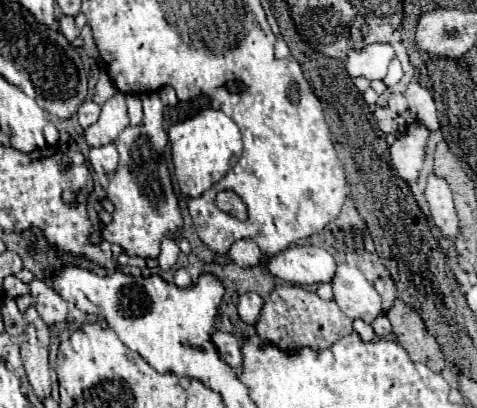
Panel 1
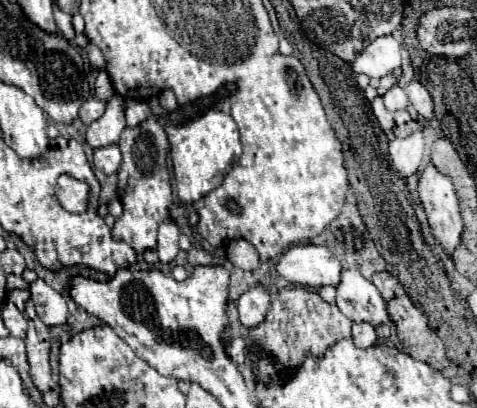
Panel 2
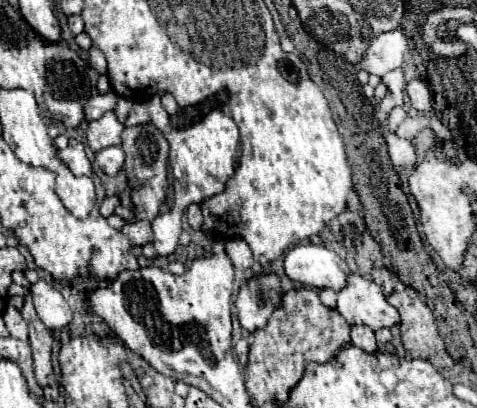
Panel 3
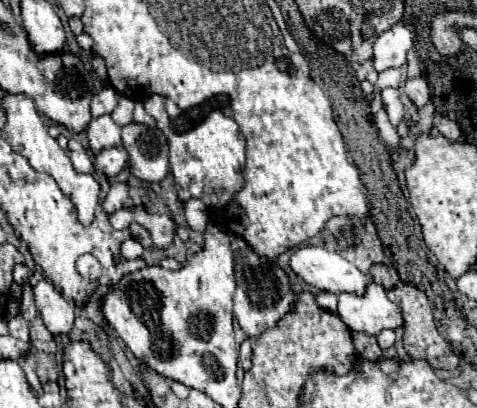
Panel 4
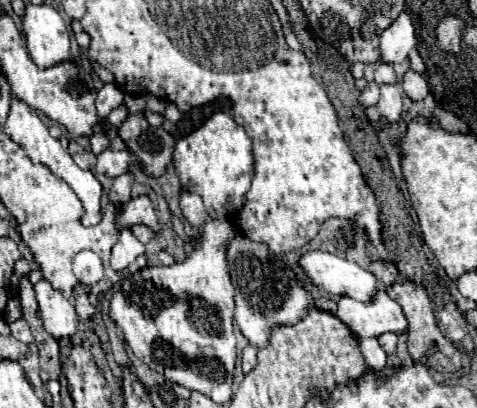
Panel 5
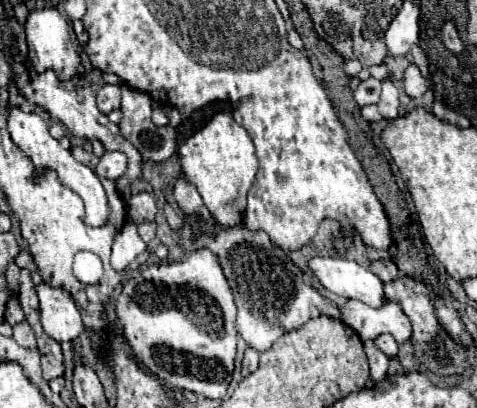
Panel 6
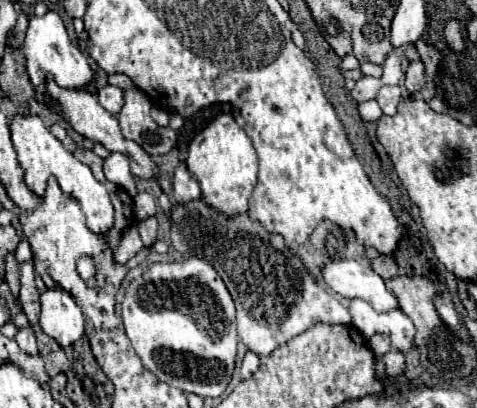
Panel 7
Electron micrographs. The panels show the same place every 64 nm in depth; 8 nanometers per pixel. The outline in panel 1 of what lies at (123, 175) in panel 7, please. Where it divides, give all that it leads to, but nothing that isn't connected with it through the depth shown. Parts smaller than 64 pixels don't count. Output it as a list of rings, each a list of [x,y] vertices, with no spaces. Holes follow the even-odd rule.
[[[106,144],[100,148],[90,148],[90,164],[98,174],[112,174],[118,166],[118,152],[114,144]]]

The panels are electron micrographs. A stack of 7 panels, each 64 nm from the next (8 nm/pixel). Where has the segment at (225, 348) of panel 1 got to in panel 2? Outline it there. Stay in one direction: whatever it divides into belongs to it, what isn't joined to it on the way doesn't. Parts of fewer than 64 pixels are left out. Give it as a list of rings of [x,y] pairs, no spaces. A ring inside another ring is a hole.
[[[242,338],[230,340],[230,342],[226,344],[226,352],[228,352],[228,356],[232,358],[232,362],[236,362],[236,364],[244,364],[244,362],[246,362],[248,348],[246,348],[246,342],[244,342]],[[242,350],[244,350],[244,354],[242,354]]]

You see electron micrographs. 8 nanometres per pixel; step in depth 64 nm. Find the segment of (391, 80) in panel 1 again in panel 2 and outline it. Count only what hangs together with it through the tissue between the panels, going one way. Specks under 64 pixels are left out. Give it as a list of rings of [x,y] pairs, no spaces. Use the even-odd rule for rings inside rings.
[[[396,68],[396,70],[392,70],[390,74],[386,74],[382,80],[380,80],[380,88],[378,88],[378,94],[380,96],[384,96],[396,82],[398,82],[398,78],[402,76],[402,70],[400,68]]]

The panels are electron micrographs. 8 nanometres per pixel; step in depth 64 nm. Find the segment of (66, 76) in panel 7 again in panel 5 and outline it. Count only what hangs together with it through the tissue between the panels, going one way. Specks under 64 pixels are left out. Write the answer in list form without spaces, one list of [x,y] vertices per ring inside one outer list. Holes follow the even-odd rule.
[[[26,4],[22,24],[28,40],[28,52],[38,68],[48,68],[70,58],[66,24],[52,6]]]

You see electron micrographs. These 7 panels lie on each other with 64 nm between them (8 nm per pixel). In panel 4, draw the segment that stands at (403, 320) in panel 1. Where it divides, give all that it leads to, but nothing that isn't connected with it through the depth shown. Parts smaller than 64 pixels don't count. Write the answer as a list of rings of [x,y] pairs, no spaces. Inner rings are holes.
[[[398,282],[390,292],[390,298],[400,304],[402,310],[402,318],[404,318],[404,348],[412,358],[418,360],[426,360],[428,364],[432,364],[432,368],[444,368],[444,370],[454,370],[458,366],[458,356],[452,354],[450,344],[438,334],[436,322],[434,322],[434,314],[432,314],[432,306],[426,298],[426,294],[422,290],[418,290],[412,284],[404,284]]]

